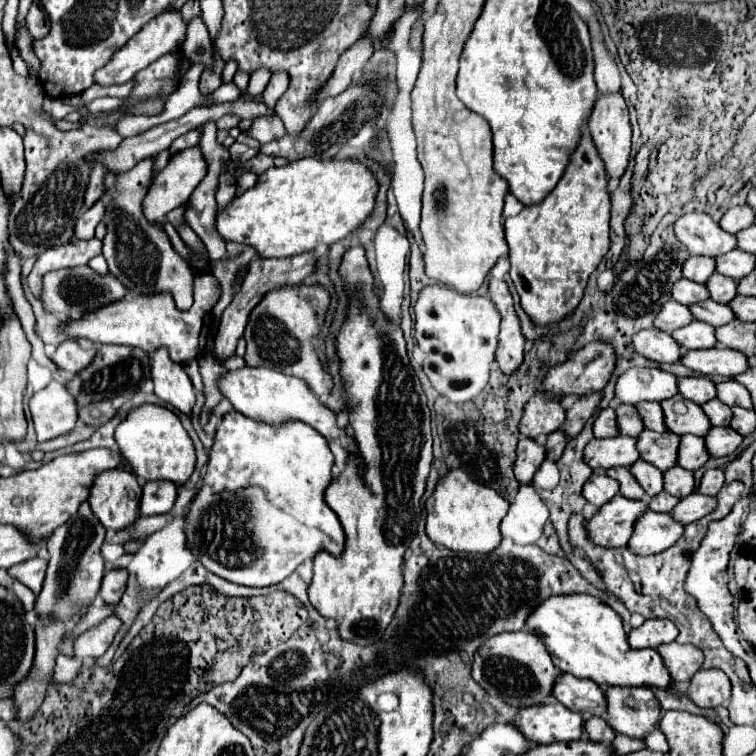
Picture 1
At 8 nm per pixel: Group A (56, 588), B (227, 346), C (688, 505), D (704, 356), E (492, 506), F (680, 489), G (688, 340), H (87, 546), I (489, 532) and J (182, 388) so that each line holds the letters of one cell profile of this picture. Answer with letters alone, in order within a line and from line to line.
A H
B
C
D
E I
F
G
J

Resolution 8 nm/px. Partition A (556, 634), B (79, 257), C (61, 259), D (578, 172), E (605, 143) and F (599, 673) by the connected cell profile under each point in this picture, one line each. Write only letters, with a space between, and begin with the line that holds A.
A F
B C
D
E

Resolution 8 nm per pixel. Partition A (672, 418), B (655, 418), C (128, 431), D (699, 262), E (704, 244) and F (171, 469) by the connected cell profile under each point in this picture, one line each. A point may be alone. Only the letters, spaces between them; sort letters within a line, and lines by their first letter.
A
B
C F
D
E

